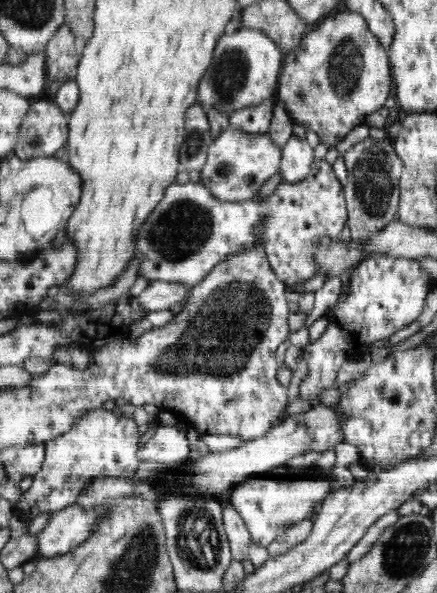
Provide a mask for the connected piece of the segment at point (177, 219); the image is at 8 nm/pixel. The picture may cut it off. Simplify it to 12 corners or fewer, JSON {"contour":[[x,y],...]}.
{"contour":[[326,159],[267,199],[173,184],[139,229],[148,281],[195,286],[256,244],[296,285],[340,239]]}

